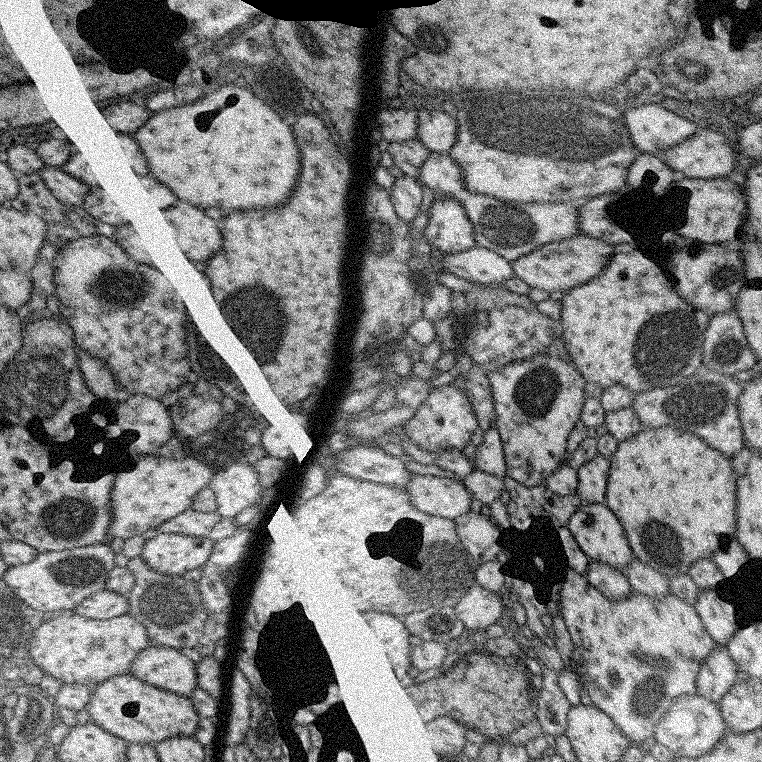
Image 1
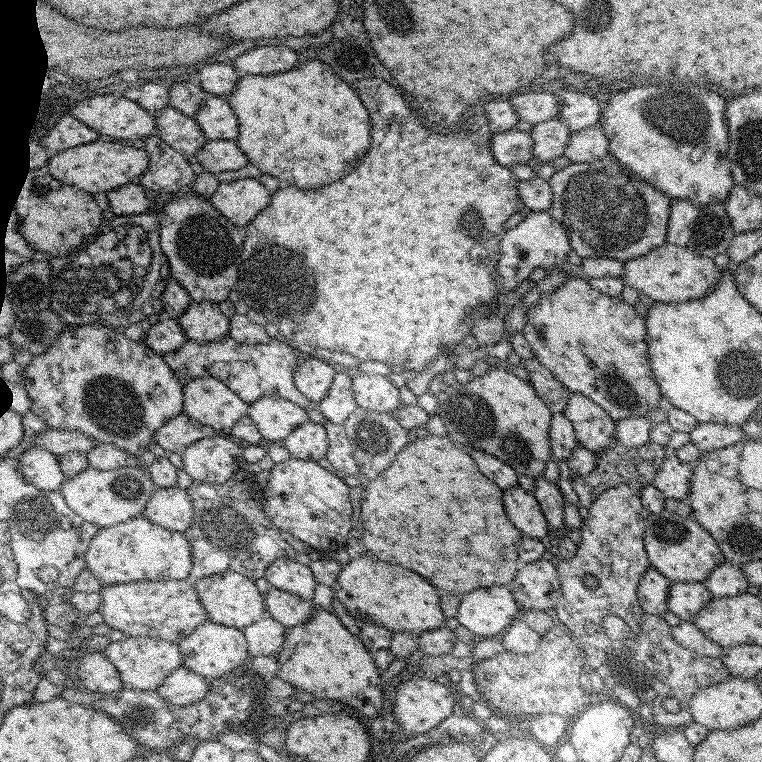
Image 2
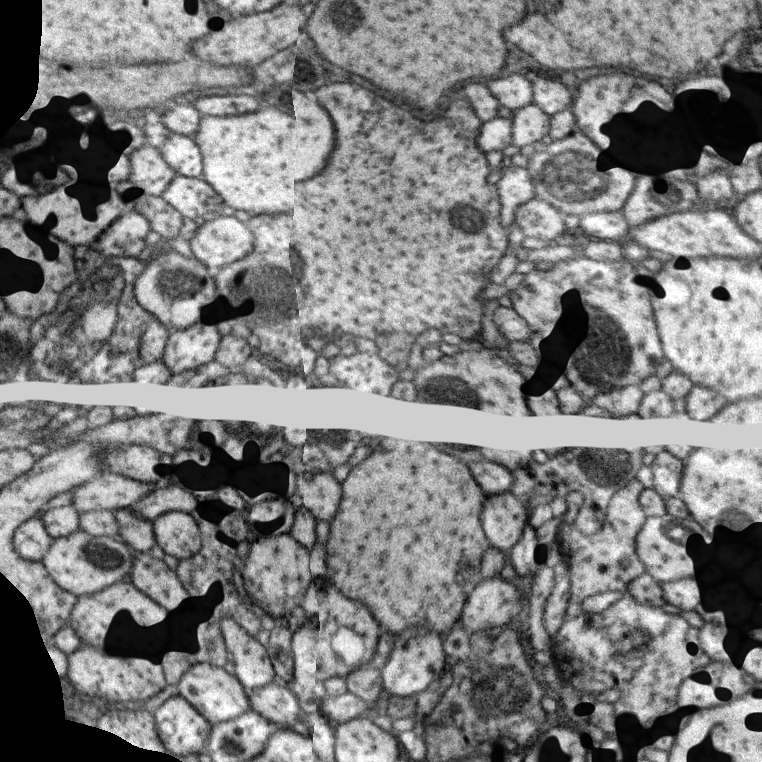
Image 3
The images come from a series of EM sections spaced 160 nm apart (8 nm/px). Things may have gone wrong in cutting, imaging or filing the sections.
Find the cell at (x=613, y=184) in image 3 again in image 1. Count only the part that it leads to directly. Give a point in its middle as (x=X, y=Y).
(x=508, y=229)

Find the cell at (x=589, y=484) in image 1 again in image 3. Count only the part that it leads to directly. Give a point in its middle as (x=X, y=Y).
(x=666, y=469)

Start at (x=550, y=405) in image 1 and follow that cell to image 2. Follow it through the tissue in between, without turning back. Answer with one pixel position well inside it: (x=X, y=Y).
(x=594, y=426)

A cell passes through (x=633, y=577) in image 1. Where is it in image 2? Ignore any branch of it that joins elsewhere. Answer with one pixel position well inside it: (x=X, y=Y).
(x=727, y=580)

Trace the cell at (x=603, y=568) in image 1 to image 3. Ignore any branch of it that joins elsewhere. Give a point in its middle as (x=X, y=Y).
(x=686, y=594)

